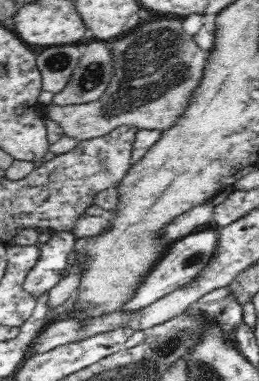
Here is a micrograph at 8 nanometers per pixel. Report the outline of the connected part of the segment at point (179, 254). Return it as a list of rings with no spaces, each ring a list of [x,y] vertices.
[[[209,229],[205,231],[193,232],[187,236],[174,241],[170,245],[169,252],[160,258],[159,262],[147,273],[142,283],[136,288],[132,297],[122,306],[122,310],[128,311],[145,308],[153,304],[156,300],[163,298],[166,294],[180,289],[184,284],[193,280],[201,269],[210,261],[214,255],[218,239],[218,230]]]

